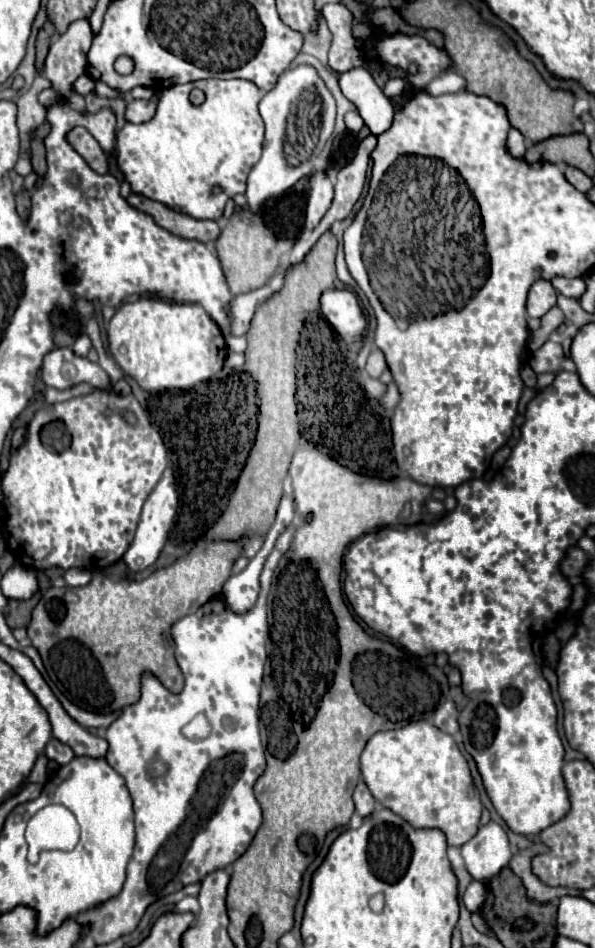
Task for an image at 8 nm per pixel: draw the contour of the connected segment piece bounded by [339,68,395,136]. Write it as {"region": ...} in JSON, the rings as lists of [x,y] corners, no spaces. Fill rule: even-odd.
{"region":[[[353,68],[339,74],[339,86],[345,98],[349,98],[357,106],[359,116],[375,136],[391,128],[395,114],[393,104],[365,68]]]}

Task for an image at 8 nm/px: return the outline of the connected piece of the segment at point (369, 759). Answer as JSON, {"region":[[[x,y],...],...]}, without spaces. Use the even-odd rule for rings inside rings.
{"region":[[[419,720],[399,730],[373,734],[361,754],[361,774],[363,774],[363,782],[367,784],[367,788],[381,806],[399,814],[413,828],[441,830],[447,838],[447,846],[463,846],[479,830],[481,800],[475,790],[473,778],[469,774],[467,760],[459,752],[453,738],[447,736],[445,732],[439,732],[439,728],[435,728],[431,722]]]}

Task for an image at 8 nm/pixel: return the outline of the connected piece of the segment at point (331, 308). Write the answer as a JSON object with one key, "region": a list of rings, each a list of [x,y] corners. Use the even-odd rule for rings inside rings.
{"region":[[[345,288],[327,290],[321,296],[321,308],[329,324],[345,338],[345,342],[361,340],[361,334],[365,330],[365,318],[353,292]]]}

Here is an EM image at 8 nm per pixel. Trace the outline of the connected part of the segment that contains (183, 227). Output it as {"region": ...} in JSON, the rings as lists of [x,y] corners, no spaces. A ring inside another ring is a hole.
{"region":[[[131,194],[127,198],[127,202],[133,208],[137,208],[139,212],[149,214],[161,228],[165,228],[171,234],[175,234],[179,238],[185,238],[185,240],[197,240],[197,242],[207,244],[207,242],[217,240],[217,236],[221,232],[221,228],[213,220],[195,220],[195,218],[191,218],[187,214],[173,212],[165,204],[149,200],[149,198],[139,196],[139,194]]]}

